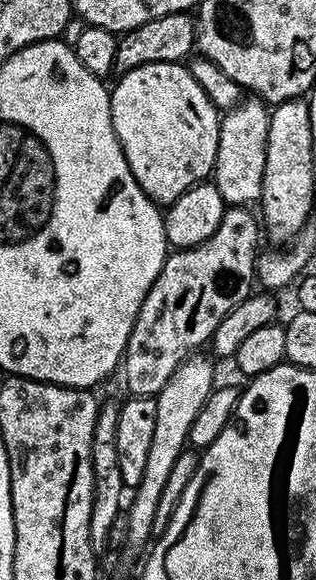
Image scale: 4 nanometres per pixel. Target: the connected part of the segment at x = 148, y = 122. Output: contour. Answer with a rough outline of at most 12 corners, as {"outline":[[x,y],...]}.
{"outline":[[190,68],[110,90],[129,171],[160,207],[212,176],[220,110]]}

